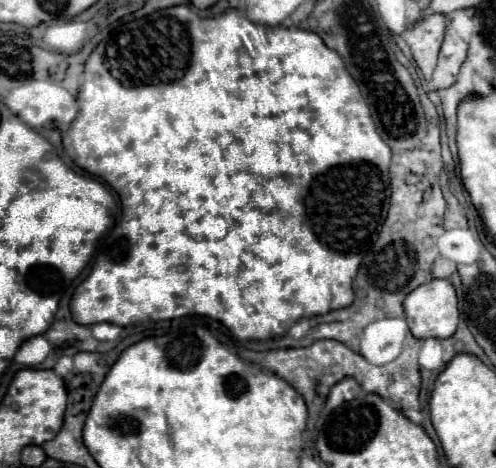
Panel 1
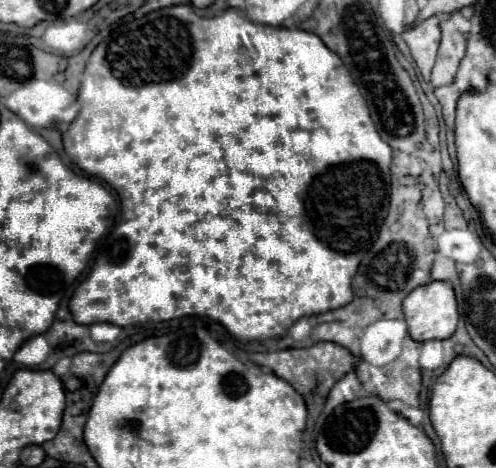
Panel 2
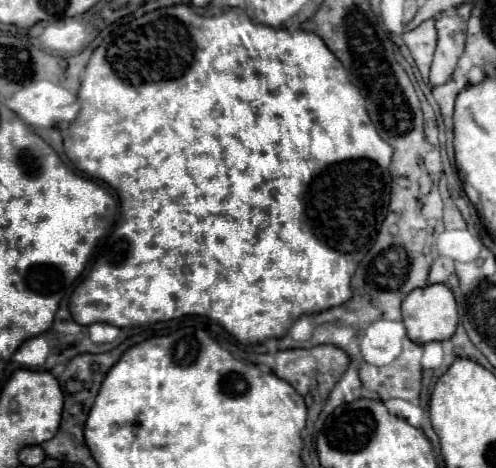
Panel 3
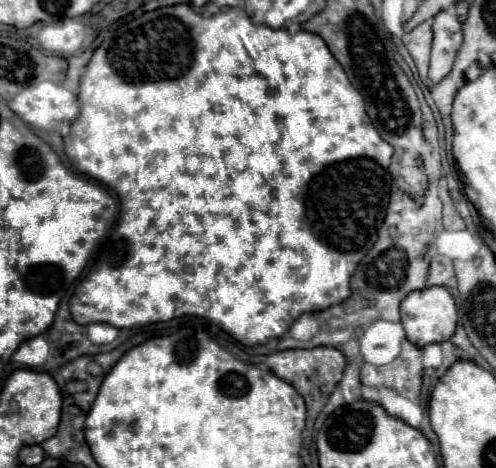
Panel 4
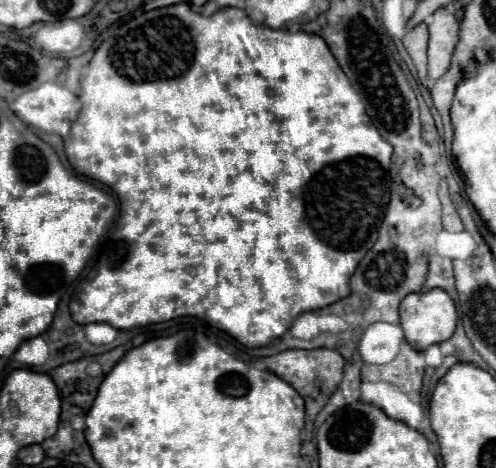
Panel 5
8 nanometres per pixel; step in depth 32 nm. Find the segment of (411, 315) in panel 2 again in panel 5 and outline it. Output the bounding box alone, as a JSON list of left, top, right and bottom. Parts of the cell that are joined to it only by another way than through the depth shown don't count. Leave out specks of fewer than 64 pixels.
[400,288,458,352]

